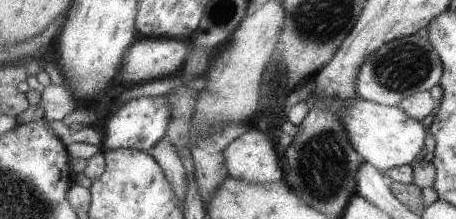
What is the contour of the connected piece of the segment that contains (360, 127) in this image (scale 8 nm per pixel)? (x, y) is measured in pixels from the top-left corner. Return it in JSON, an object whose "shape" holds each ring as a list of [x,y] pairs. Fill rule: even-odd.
{"shape":[[[359,96],[348,103],[334,101],[332,109],[338,113],[338,117],[342,117],[354,149],[357,149],[368,163],[372,163],[383,172],[392,167],[410,165],[420,153],[425,152],[430,127],[406,115],[400,107],[374,103]]]}

